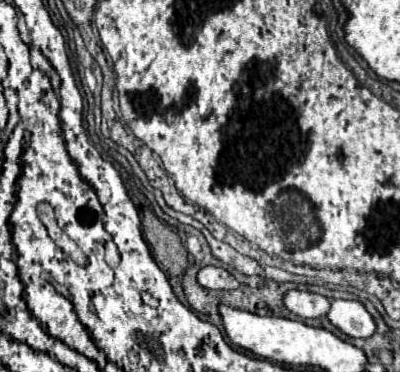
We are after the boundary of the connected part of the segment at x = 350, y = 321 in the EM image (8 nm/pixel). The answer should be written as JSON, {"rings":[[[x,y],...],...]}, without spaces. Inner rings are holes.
{"rings":[[[333,299],[329,321],[349,337],[371,337],[377,331],[377,323],[361,301]]]}

